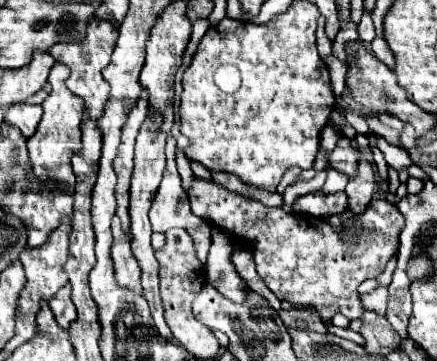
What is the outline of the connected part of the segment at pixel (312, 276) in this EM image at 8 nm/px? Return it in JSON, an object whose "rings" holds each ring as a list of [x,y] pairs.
{"rings":[[[195,179],[189,189],[189,201],[197,217],[225,229],[235,239],[253,243],[251,249],[257,273],[279,301],[315,307],[323,321],[331,321],[335,313],[343,313],[349,321],[359,319],[365,313],[357,287],[367,277],[377,277],[383,271],[397,251],[399,233],[403,229],[399,209],[387,201],[381,201],[381,231],[365,229],[365,233],[361,233],[359,215],[353,215],[351,211],[319,221],[319,225],[315,225],[315,219],[309,219],[313,227],[301,229],[303,221],[297,215],[243,199],[213,181]]]}

